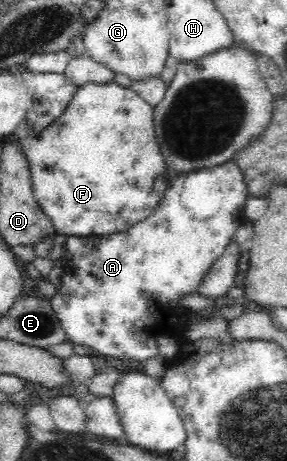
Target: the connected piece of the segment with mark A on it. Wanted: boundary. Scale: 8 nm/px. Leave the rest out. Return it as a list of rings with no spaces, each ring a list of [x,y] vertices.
[[[229,160],[219,166],[212,166],[208,169],[201,169],[188,174],[180,186],[178,180],[173,176],[166,182],[166,186],[168,186],[168,188],[164,190],[166,194],[163,194],[163,197],[160,199],[160,204],[158,204],[154,212],[152,212],[148,218],[145,218],[142,222],[137,222],[132,228],[129,228],[125,232],[108,234],[104,237],[97,237],[96,235],[68,237],[66,244],[67,252],[62,262],[60,289],[56,289],[54,296],[52,296],[49,301],[50,305],[52,305],[52,309],[54,309],[54,313],[56,313],[56,317],[58,317],[58,322],[62,325],[66,337],[68,337],[68,341],[72,342],[75,347],[80,344],[85,344],[92,348],[92,350],[96,350],[96,352],[104,354],[108,358],[114,357],[146,361],[148,358],[158,355],[158,347],[156,339],[154,339],[156,336],[166,334],[181,342],[180,338],[183,330],[186,330],[188,325],[212,319],[207,317],[202,318],[202,316],[198,315],[198,312],[196,312],[194,316],[190,316],[188,312],[185,312],[183,308],[179,307],[177,300],[185,294],[196,293],[196,286],[199,285],[201,278],[204,278],[204,275],[210,270],[213,262],[216,262],[216,259],[220,258],[220,255],[230,246],[235,230],[242,222],[246,221],[243,212],[246,199],[249,197],[249,192],[243,180],[243,172],[240,171],[240,168],[233,160]]]

